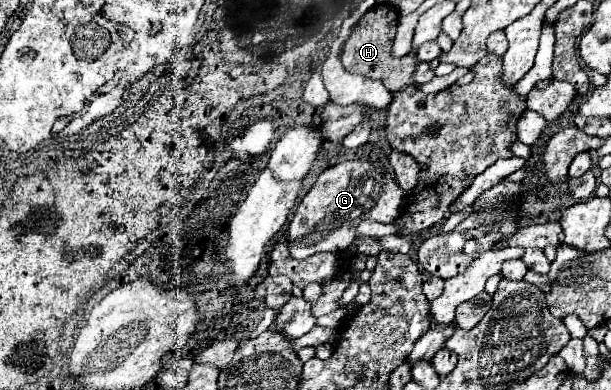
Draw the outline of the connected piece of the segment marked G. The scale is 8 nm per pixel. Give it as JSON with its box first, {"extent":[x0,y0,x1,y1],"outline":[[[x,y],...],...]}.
{"extent":[290,161,406,259],"outline":[[[346,161],[340,165],[334,165],[318,175],[314,187],[306,197],[296,205],[292,223],[290,223],[290,253],[296,255],[296,259],[310,257],[318,251],[342,251],[348,249],[354,241],[356,227],[360,221],[372,219],[378,223],[394,223],[396,217],[402,211],[402,205],[406,203],[406,193],[402,195],[402,189],[398,187],[392,171],[384,167],[380,161]]]}

